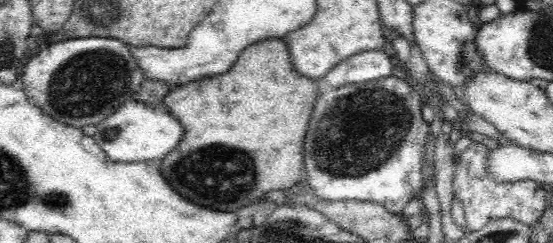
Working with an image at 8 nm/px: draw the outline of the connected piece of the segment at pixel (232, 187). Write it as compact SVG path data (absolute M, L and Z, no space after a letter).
M282 38L267 39L261 42L250 45L248 49L242 51L242 55L238 57L238 61L234 62L232 69L224 75L214 75L210 79L200 79L200 81L192 81L192 83L184 83L176 85L174 89L170 89L163 99L164 106L168 107L170 115L174 115L182 127L184 127L184 137L180 141L180 145L170 151L164 159L162 159L162 175L168 179L168 183L182 195L183 198L190 199L190 202L202 206L209 207L215 210L232 212L246 207L248 203L254 205L254 201L258 201L264 193L276 191L276 189L290 189L296 186L304 177L304 151L302 151L302 143L306 137L306 127L310 123L310 115L314 109L316 97L318 97L318 89L312 79L298 75L298 71L292 67L292 58L288 52L287 44Z

